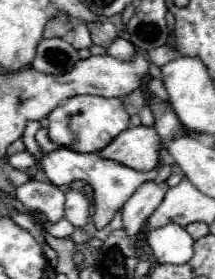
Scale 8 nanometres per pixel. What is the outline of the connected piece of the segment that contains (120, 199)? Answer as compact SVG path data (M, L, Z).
M29 122L25 132L23 132L23 144L25 144L25 150L35 158L35 164L37 168L41 168L45 172L45 176L57 186L69 185L76 180L85 180L91 188L93 188L93 206L95 206L95 212L91 216L91 222L97 230L105 228L113 216L117 214L117 210L127 202L127 198L147 180L151 180L155 174L157 174L157 168L151 170L151 172L137 172L137 170L131 170L131 168L125 168L123 164L117 164L117 162L111 162L111 160L101 160L99 152L91 152L91 154L79 154L79 152L73 152L69 148L59 148L55 152L49 152L49 154L43 154L39 144L35 142L35 132L41 128L39 122Z

